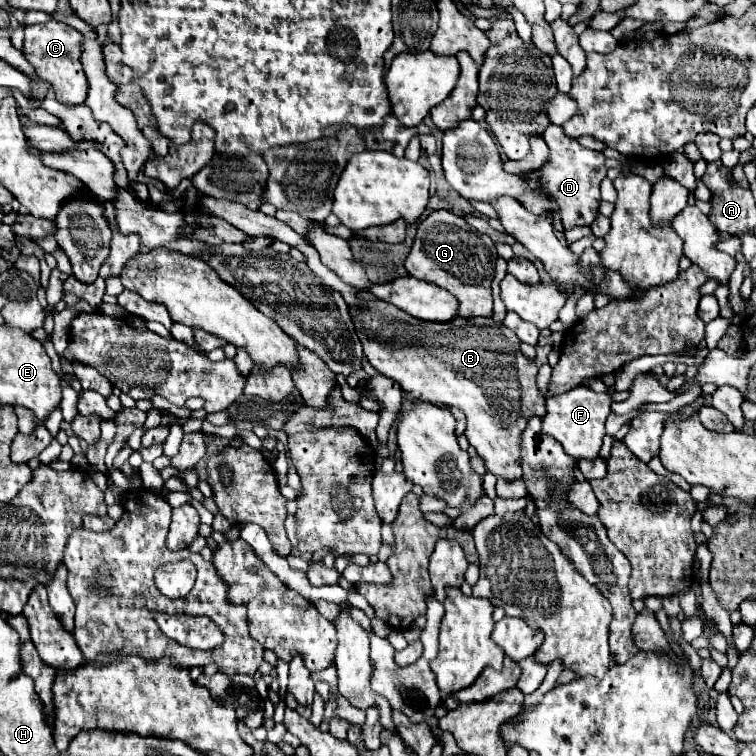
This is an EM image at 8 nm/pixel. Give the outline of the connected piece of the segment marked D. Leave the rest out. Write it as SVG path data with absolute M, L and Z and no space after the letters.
M463 119L457 127L447 129L443 135L443 171L449 185L465 199L495 203L497 197L509 195L533 213L559 211L563 229L569 231L577 225L591 225L599 205L599 183L605 179L605 157L601 151L591 151L579 145L577 139L567 137L563 127L549 125L543 133L551 155L539 173L511 175L503 171L497 145L487 129L473 119Z

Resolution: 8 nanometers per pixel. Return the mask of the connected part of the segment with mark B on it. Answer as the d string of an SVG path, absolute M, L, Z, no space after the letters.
M379 299L367 301L363 303L363 307L349 307L349 313L353 317L357 337L363 343L363 353L369 359L369 363L377 369L377 373L399 383L403 393L411 401L437 401L441 405L461 409L467 417L467 439L477 449L479 457L483 457L487 471L509 481L521 477L521 433L529 417L543 417L545 397L535 381L535 361L521 353L519 339L509 327L489 317L455 317L449 323L415 321L415 317Z

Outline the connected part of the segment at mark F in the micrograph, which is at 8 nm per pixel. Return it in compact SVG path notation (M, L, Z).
M577 385L571 391L555 397L547 397L547 413L543 417L543 433L555 437L563 449L577 459L595 459L605 437L605 419L611 413L611 395L595 393L585 385Z

